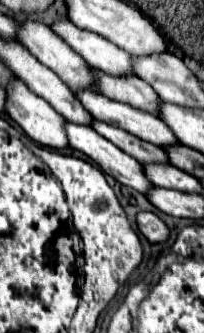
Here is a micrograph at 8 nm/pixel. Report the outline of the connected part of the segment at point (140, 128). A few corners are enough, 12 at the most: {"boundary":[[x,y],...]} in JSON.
{"boundary":[[91,91],[83,107],[157,147],[179,141],[159,117]]}

